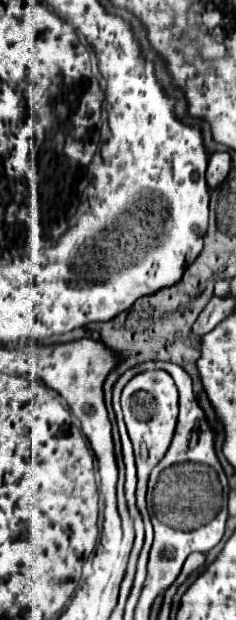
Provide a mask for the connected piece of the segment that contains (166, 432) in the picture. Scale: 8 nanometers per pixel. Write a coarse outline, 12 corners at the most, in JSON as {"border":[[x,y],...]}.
{"border":[[145,371],[121,395],[137,501],[163,459],[179,413],[169,373]]}

